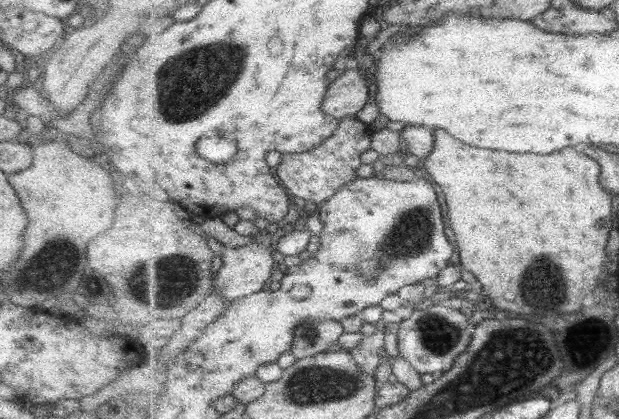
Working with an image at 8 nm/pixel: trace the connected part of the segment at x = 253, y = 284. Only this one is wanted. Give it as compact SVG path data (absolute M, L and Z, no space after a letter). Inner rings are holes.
M210 237L209 245L216 251L218 254L222 254L223 266L220 269L220 273L217 274L215 278L215 289L216 293L228 297L233 301L260 293L266 283L270 281L272 273L274 273L274 266L276 266L276 259L271 253L271 247L267 248L262 243L257 243L254 240L249 246L238 248L238 249L228 249L224 247L218 239Z

